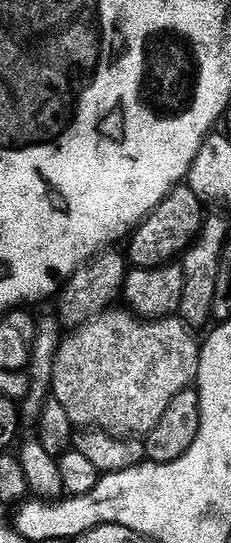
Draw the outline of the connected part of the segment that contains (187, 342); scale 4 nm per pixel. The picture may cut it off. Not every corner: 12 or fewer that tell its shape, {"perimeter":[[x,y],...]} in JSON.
{"perimeter":[[109,309],[61,342],[77,428],[147,437],[195,384],[179,317]]}

